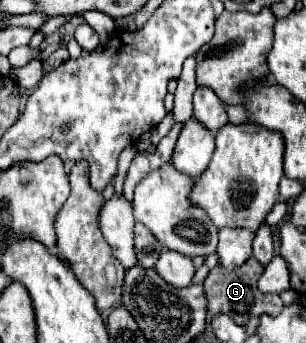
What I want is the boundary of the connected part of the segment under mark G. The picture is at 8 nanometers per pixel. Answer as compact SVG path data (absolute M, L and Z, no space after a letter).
M250 257L240 269L236 271L226 271L224 267L216 265L210 275L204 281L204 289L206 289L206 297L208 297L208 323L212 321L212 317L216 317L218 313L226 313L228 317L232 317L238 325L244 325L250 317L256 315L278 315L282 311L282 299L278 295L272 293L262 293L258 289L258 279L264 271L264 265L260 265L260 261L256 261L254 257Z

